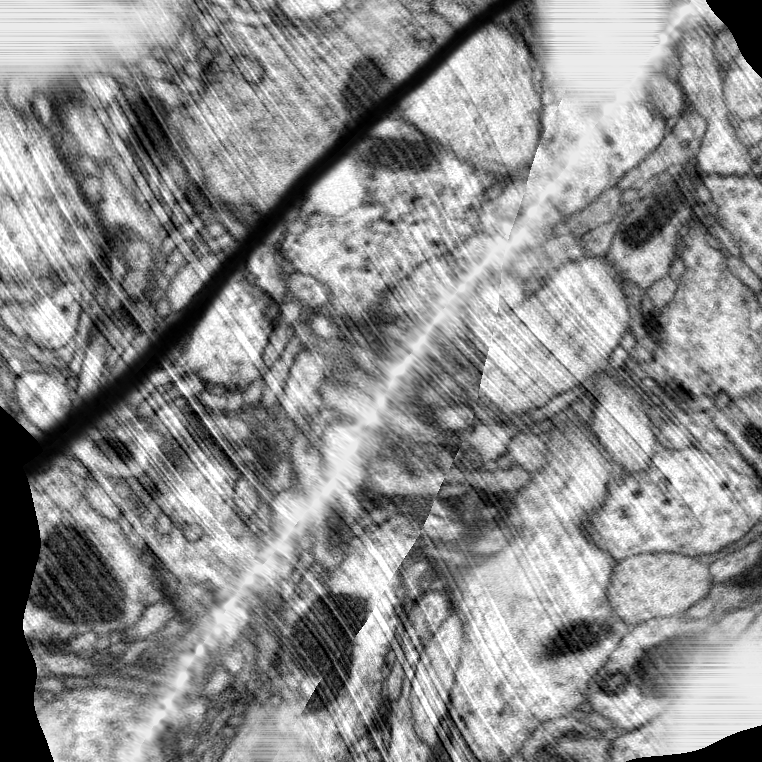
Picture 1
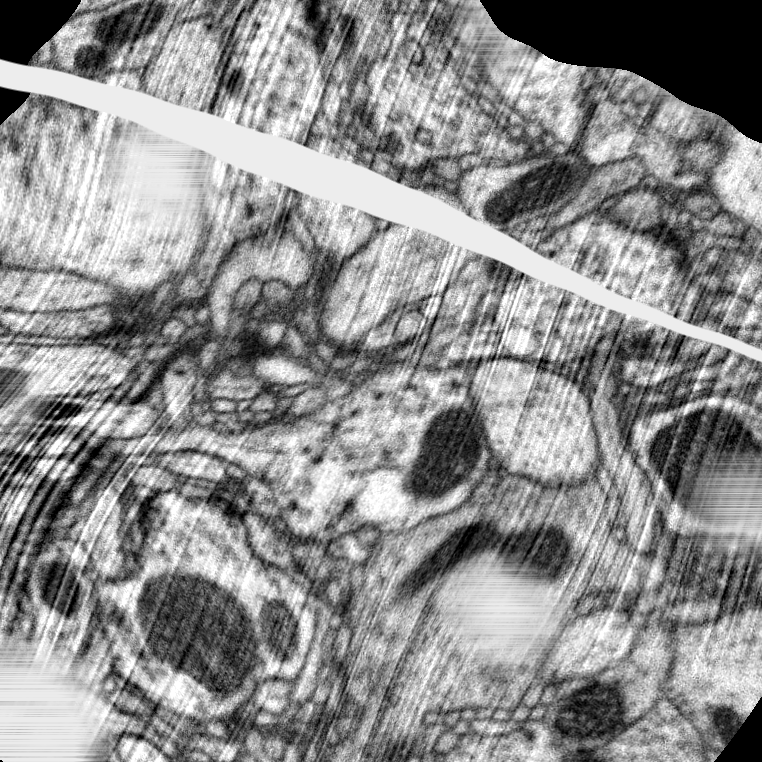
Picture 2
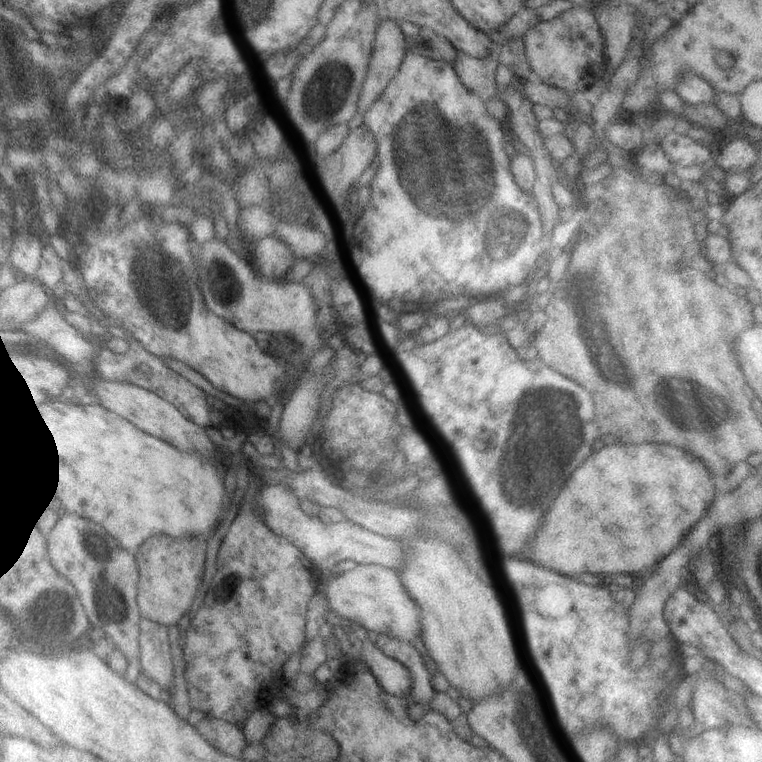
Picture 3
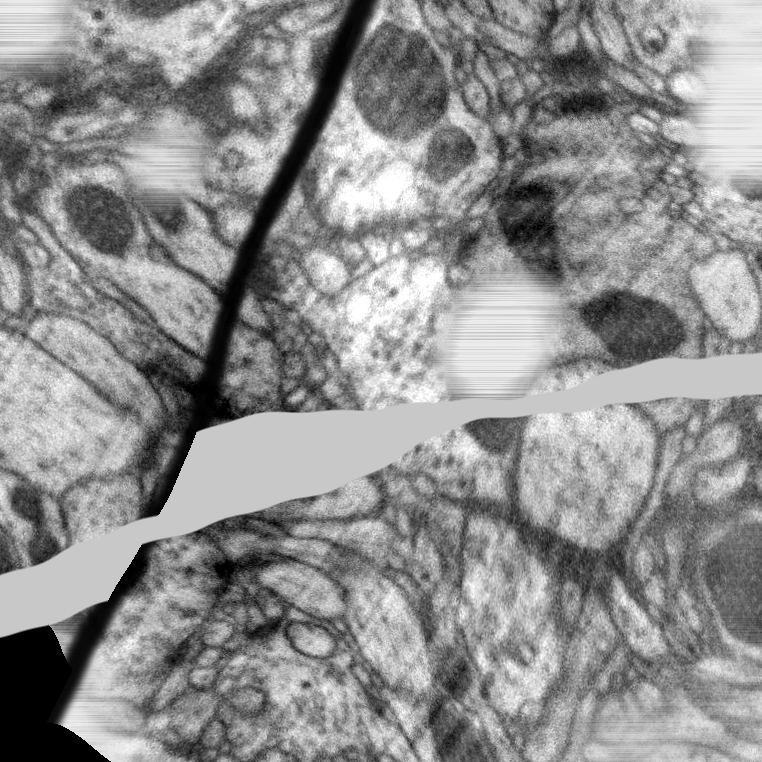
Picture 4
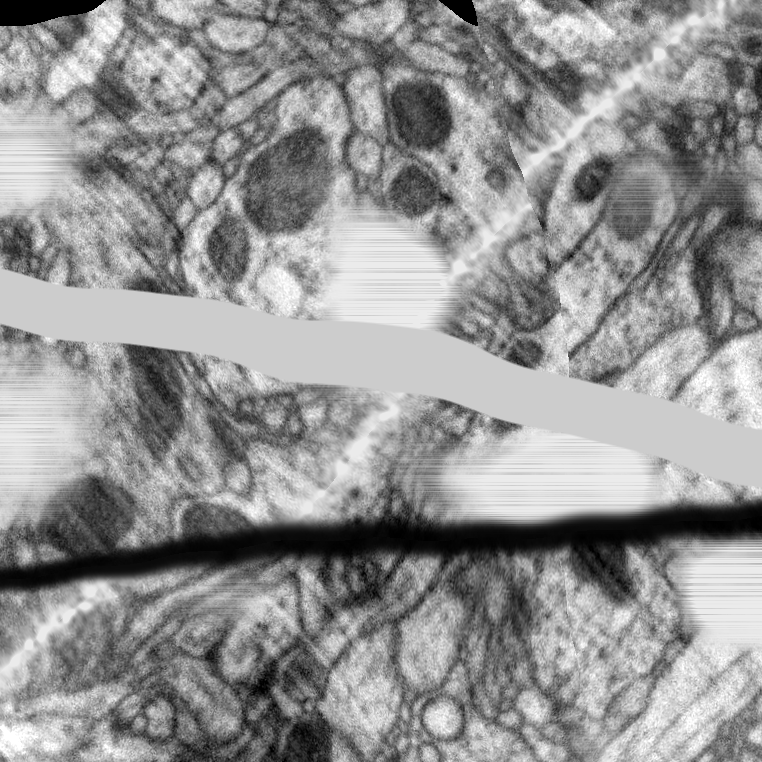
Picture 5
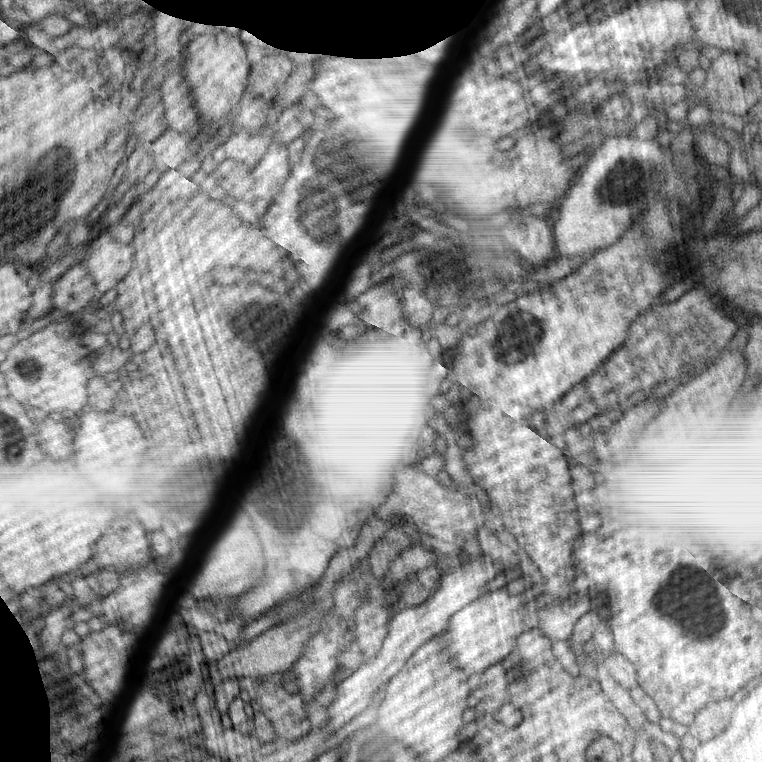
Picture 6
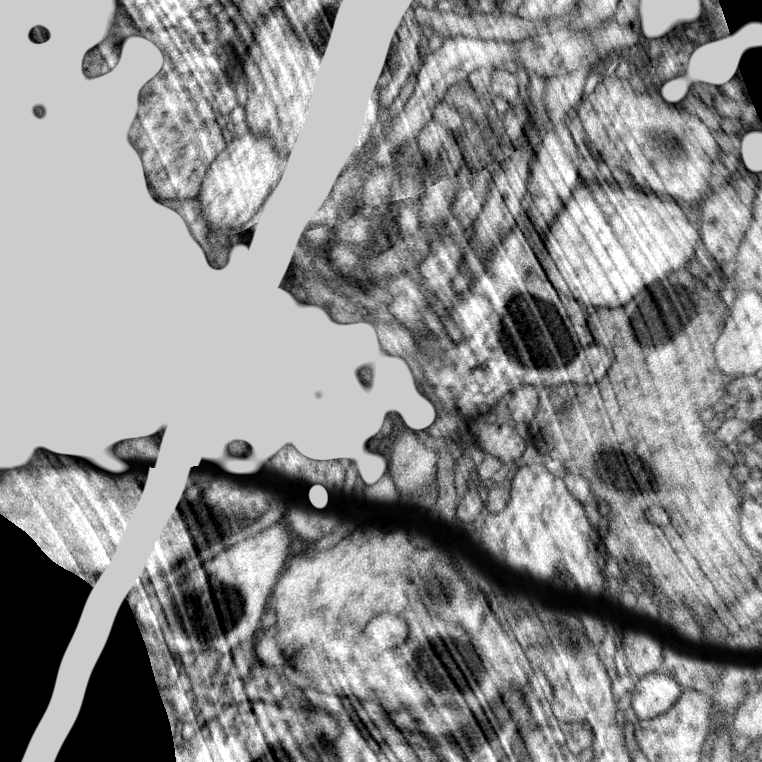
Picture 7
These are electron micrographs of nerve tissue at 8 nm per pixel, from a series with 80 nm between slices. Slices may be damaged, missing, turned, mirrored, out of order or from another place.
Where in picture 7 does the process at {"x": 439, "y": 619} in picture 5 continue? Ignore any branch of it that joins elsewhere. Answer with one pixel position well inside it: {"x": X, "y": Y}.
{"x": 236, "y": 182}

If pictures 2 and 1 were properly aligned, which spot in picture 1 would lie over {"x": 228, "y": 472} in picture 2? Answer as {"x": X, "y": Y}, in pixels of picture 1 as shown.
{"x": 314, "y": 326}

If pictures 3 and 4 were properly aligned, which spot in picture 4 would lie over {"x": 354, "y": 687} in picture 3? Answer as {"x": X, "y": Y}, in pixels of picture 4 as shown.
{"x": 268, "y": 646}

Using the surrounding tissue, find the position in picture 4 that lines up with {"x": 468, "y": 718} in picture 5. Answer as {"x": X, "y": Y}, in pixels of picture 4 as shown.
{"x": 284, "y": 634}

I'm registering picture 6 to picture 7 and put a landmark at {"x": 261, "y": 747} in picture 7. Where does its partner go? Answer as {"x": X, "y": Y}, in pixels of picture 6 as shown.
{"x": 601, "y": 30}

